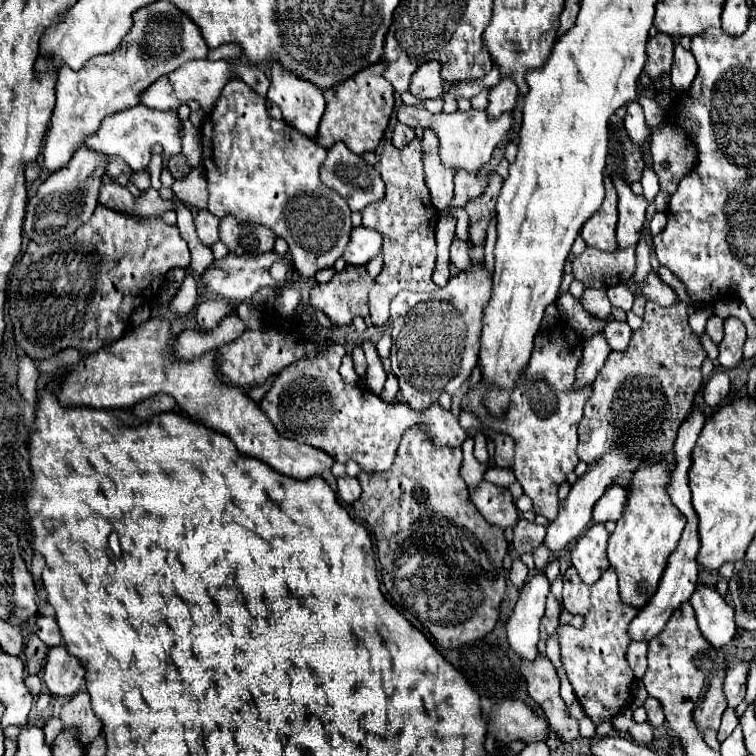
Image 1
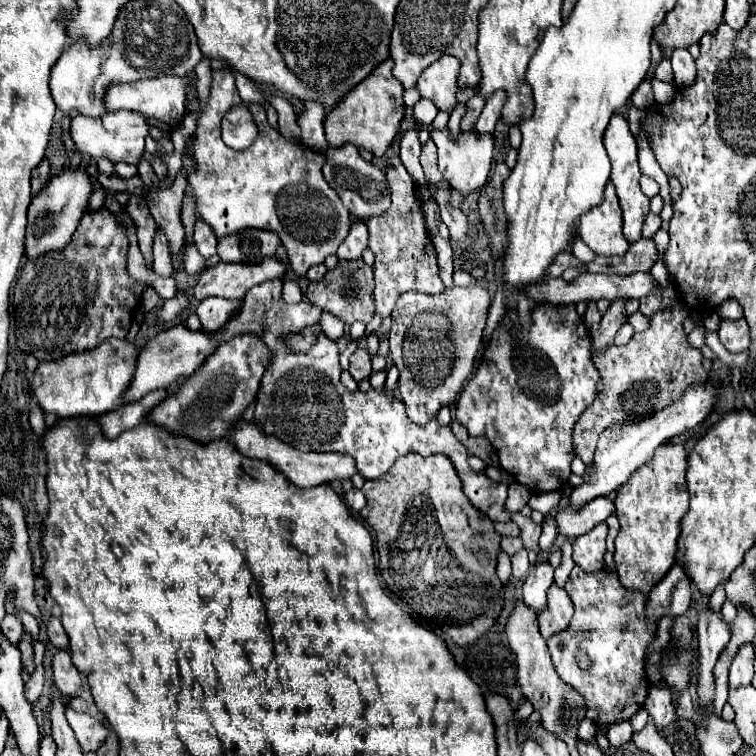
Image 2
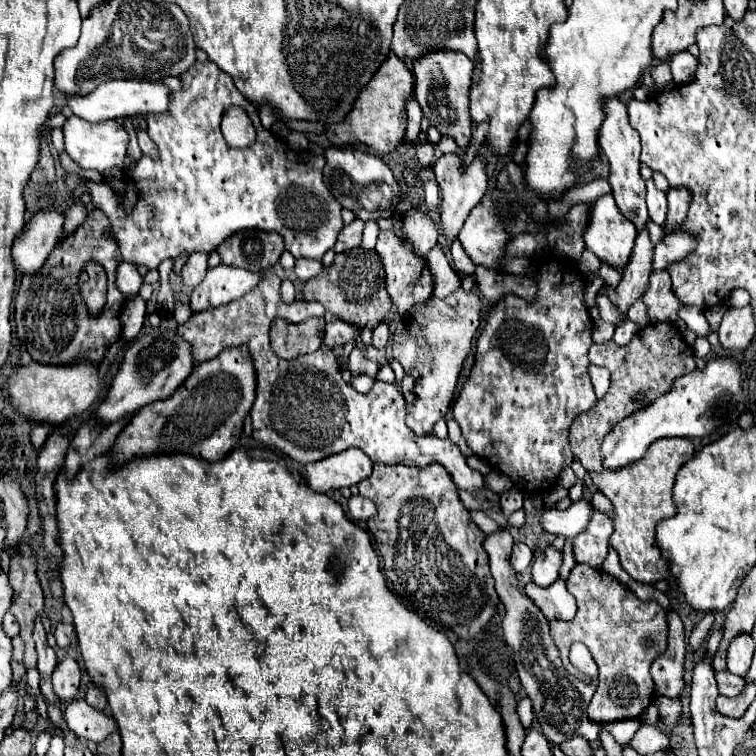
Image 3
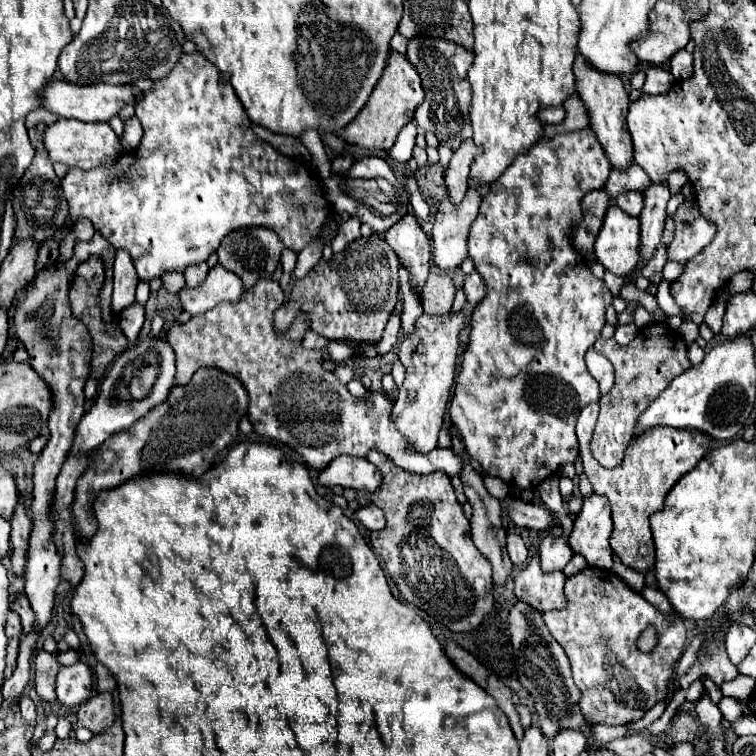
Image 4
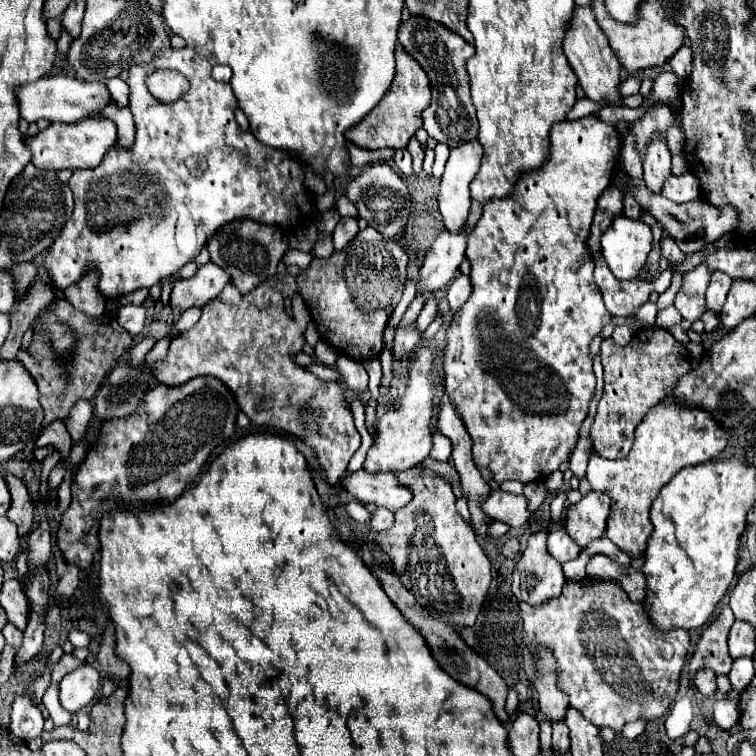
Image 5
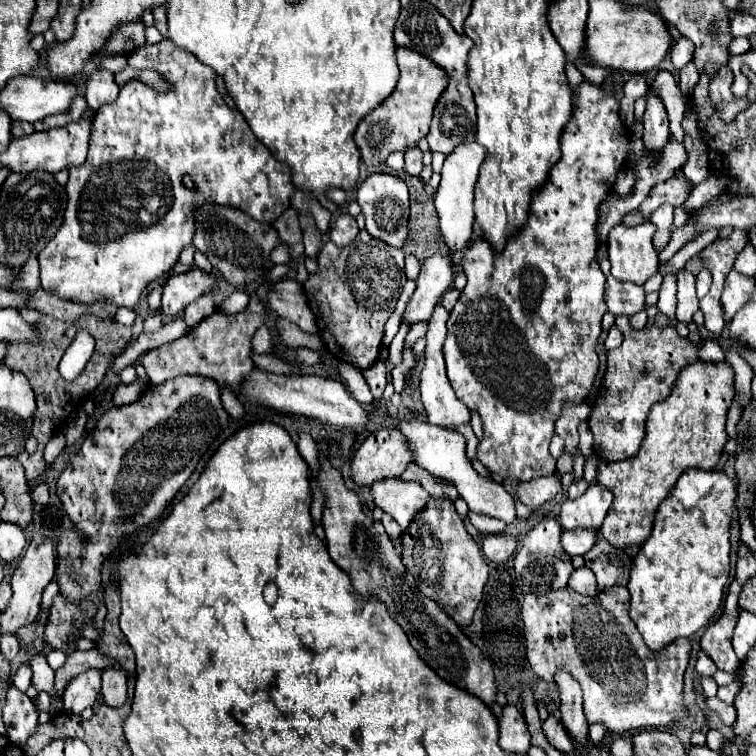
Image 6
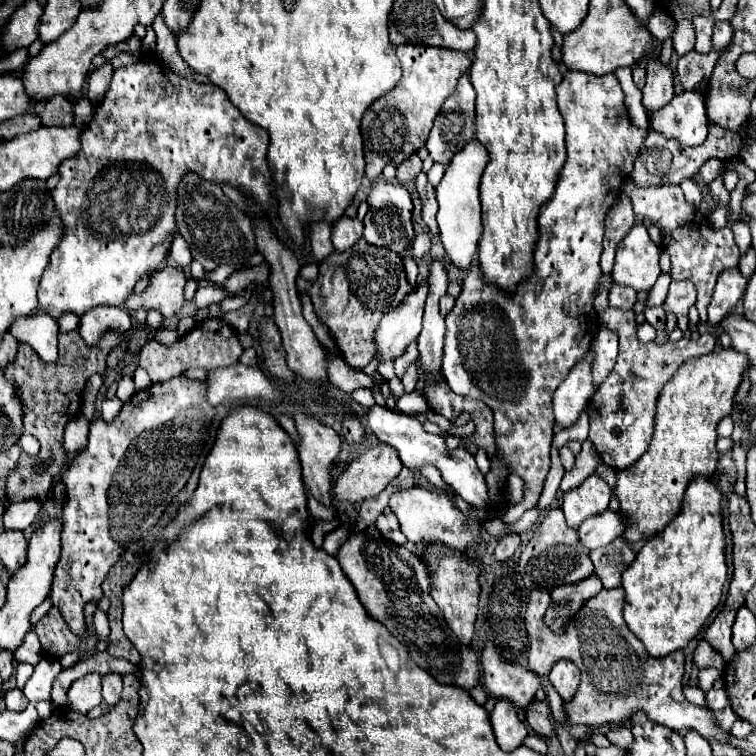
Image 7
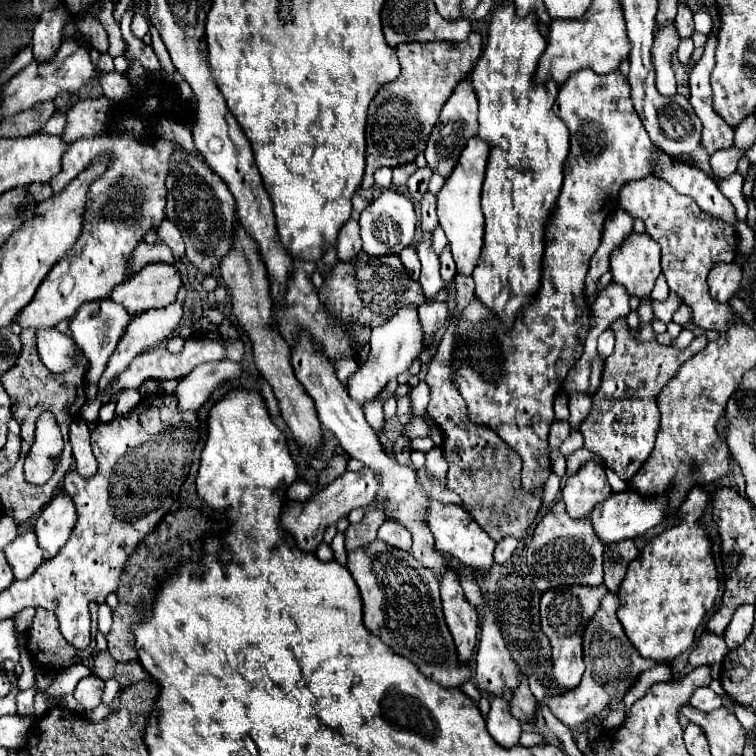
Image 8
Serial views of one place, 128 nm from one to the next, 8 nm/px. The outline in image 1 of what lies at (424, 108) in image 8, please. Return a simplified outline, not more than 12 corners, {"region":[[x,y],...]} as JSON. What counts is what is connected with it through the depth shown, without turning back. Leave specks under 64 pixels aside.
{"region":[[380,60],[324,92],[316,142],[376,150],[394,110]]}

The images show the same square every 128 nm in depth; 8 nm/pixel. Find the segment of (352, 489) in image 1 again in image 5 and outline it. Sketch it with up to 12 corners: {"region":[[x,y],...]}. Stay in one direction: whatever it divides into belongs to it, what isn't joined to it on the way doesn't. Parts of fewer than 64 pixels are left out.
{"region":[[376,508],[372,528],[382,532],[394,526],[394,514]]}

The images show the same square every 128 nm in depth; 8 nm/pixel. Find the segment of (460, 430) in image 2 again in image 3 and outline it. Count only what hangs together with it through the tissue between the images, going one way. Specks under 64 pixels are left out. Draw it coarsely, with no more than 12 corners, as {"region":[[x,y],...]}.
{"region":[[448,420],[448,438],[462,450],[464,456],[472,456],[466,446],[456,420]]}

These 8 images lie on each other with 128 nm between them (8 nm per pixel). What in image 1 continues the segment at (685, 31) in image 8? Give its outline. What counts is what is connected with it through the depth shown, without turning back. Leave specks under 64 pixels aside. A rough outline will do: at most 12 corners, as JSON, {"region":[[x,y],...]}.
{"region":[[676,44],[670,70],[676,92],[686,92],[696,78],[692,52]]}

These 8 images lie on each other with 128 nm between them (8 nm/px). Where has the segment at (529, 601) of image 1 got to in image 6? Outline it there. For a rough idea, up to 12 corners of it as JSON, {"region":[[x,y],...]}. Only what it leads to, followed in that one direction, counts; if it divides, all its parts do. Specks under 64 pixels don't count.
{"region":[[598,528],[562,532],[570,556],[584,556],[598,542]]}

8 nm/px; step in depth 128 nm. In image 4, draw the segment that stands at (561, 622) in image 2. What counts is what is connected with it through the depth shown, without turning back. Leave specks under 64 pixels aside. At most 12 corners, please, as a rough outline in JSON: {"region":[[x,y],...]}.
{"region":[[534,554],[514,578],[514,594],[538,612],[566,604],[566,576],[544,572]]}

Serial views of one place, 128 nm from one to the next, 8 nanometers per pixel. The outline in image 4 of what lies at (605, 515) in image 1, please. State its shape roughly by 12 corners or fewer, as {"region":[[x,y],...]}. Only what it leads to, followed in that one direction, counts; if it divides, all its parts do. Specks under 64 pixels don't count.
{"region":[[512,500],[508,518],[518,528],[546,530],[552,516],[526,500]]}

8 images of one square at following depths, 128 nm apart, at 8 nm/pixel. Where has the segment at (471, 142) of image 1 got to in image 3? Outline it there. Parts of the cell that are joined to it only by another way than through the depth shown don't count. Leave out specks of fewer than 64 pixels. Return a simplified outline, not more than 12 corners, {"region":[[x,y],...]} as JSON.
{"region":[[460,156],[434,164],[440,188],[440,226],[448,242],[488,190],[476,158],[460,170]]}

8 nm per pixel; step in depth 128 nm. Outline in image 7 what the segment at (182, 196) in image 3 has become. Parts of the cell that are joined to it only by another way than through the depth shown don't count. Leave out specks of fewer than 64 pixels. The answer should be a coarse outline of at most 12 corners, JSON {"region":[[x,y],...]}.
{"region":[[156,58],[58,166],[58,320],[168,254],[186,172],[270,208],[268,134]]}

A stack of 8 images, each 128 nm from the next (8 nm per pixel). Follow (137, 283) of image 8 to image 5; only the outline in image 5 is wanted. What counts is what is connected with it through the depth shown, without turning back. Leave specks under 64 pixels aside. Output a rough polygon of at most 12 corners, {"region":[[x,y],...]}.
{"region":[[208,262],[192,278],[176,278],[170,308],[180,314],[214,300],[228,272]]}

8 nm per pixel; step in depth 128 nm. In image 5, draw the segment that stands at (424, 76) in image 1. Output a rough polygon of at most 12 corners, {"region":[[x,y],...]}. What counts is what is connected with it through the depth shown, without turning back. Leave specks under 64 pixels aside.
{"region":[[410,16],[398,42],[428,72],[424,128],[456,148],[478,134],[466,60],[474,46]]}

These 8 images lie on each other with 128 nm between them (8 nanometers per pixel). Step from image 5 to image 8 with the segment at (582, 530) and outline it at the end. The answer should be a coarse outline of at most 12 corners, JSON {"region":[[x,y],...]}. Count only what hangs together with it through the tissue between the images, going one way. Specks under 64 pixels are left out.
{"region":[[588,460],[566,480],[572,518],[586,518],[610,496],[604,464]]}

